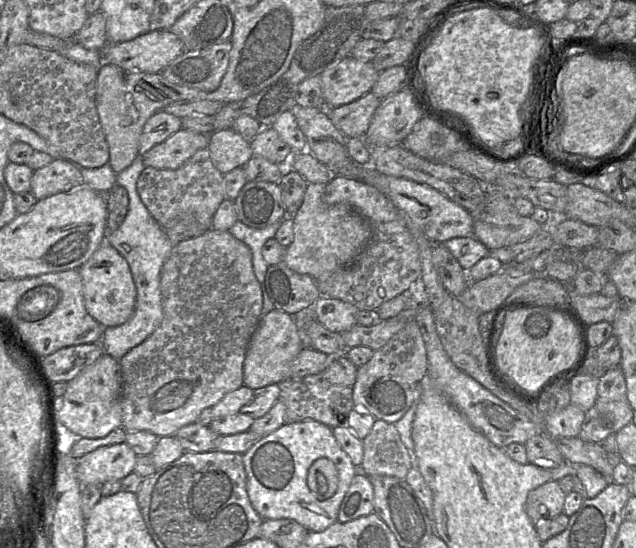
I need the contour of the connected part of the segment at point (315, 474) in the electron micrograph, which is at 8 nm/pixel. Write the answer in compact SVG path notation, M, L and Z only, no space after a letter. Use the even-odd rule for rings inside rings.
M327 458L317 459L308 470L308 487L320 501L325 501L336 493L338 480L338 470Z

